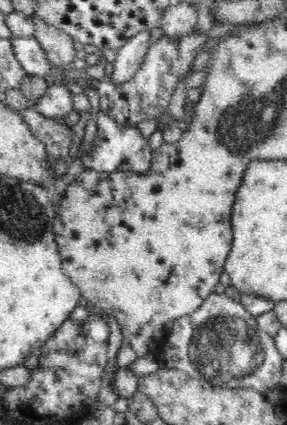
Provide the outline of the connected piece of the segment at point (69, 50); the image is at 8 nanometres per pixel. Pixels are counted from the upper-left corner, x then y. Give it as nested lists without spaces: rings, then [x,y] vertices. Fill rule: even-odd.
[[[41,16],[33,17],[32,20],[36,29],[34,38],[45,51],[47,61],[50,61],[52,66],[57,67],[61,67],[63,64],[67,66],[72,64],[76,59],[76,50],[74,41],[68,34],[45,23]]]

